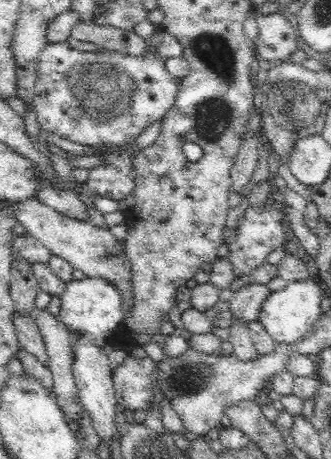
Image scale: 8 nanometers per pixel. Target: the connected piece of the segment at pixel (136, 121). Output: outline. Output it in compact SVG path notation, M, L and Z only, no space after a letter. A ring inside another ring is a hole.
M169 33L158 44L145 49L143 56L124 52L94 49L92 52L72 49L66 42L47 42L39 53L33 109L41 129L56 135L58 142L69 141L87 146L122 146L142 135L152 123L160 121L174 105L179 81L166 69L166 61L181 55L179 41Z

